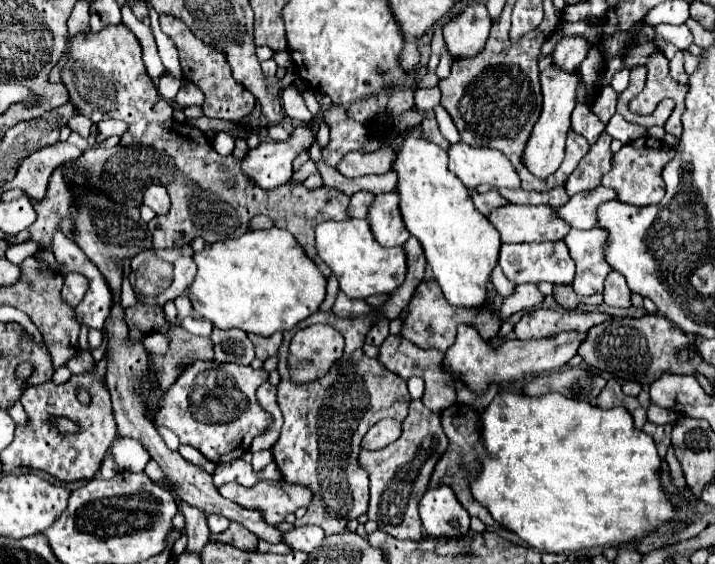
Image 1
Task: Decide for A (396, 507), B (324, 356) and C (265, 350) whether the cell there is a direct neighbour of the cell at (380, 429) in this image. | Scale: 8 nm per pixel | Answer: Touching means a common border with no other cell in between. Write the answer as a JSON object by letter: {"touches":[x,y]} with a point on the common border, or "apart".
{"A":{"touches":[388,443]},"B":"apart","C":"apart"}

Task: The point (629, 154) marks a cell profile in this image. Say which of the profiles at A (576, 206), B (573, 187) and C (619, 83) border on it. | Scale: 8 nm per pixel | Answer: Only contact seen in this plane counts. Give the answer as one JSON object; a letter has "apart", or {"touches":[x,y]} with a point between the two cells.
{"A":{"touches":[612,188]},"B":{"touches":[610,169]},"C":"apart"}

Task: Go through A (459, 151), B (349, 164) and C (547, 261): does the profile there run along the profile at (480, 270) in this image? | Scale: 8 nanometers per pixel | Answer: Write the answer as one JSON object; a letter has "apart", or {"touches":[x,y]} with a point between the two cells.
{"A":{"touches":[454,173]},"B":{"touches":[394,159]},"C":{"touches":[498,254]}}

